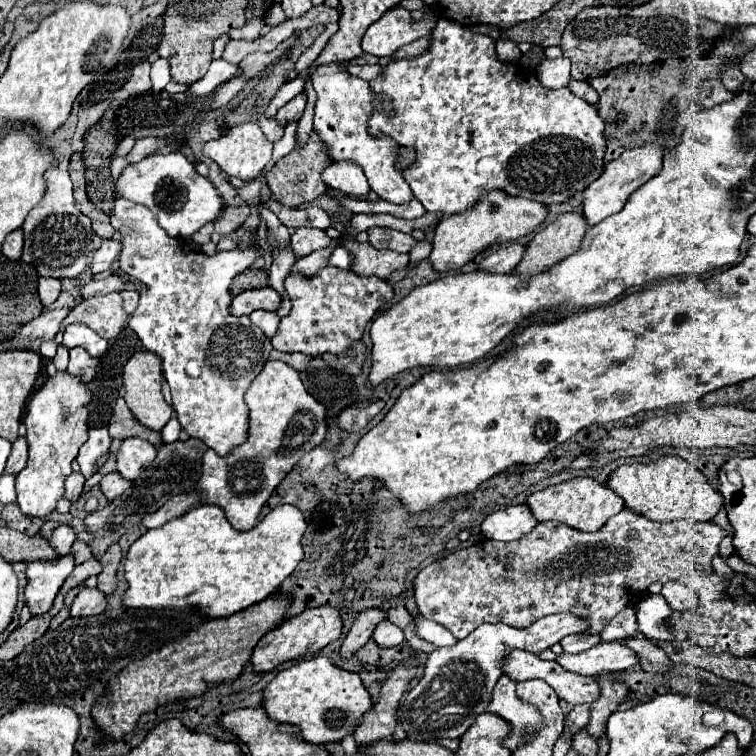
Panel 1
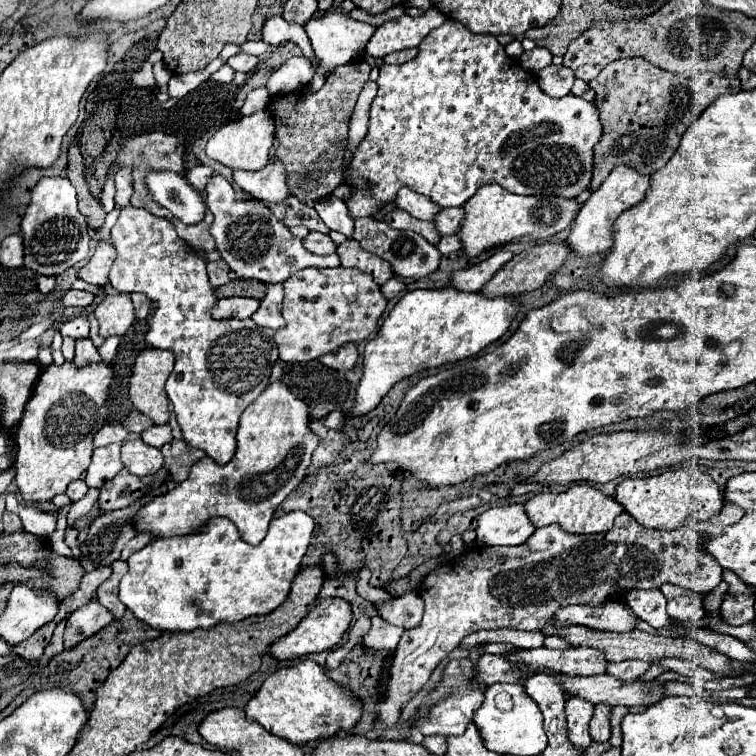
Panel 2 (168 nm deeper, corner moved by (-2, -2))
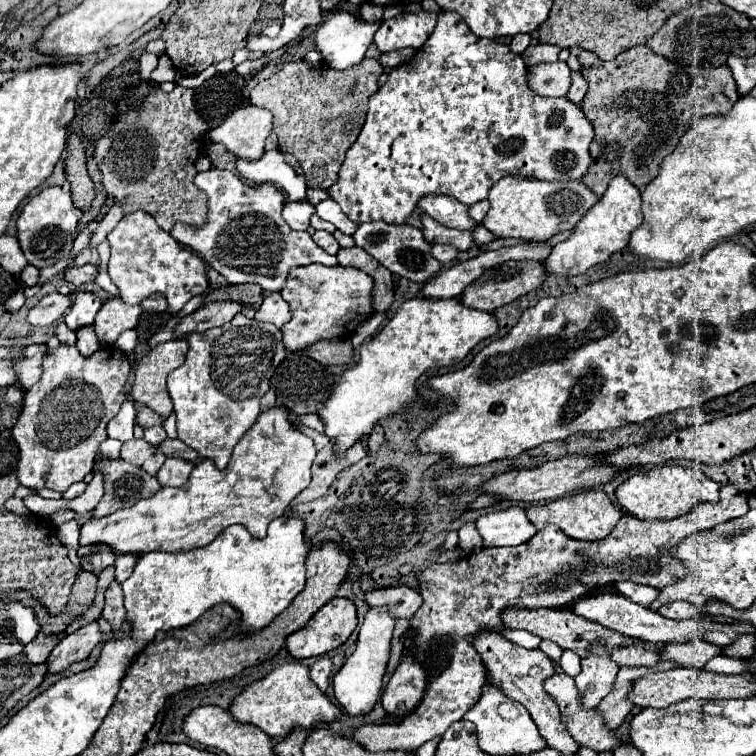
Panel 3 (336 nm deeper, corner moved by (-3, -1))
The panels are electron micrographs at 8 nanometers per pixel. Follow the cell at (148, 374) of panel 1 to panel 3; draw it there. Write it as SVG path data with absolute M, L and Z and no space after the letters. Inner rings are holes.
M183 338L157 344L147 356L143 356L135 370L135 382L131 390L133 400L167 418L173 412L173 402L169 398L165 380L171 370L183 364L187 350L189 344L187 338Z

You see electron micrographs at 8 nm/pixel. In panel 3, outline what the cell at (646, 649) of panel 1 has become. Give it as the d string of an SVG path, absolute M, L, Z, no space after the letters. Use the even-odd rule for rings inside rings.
M717 656L707 662L705 666L709 672L723 672L723 674L745 674L749 672L749 662L747 660L737 660L737 658L727 658L727 656Z

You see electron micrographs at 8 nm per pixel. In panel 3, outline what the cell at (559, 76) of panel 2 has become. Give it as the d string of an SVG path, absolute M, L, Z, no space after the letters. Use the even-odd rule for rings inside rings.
M541 62L527 66L527 84L539 96L565 96L571 86L571 70L565 62Z

